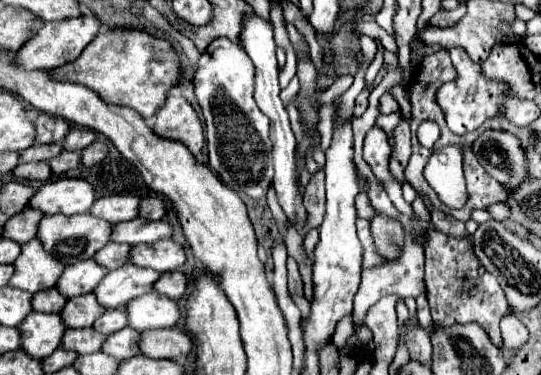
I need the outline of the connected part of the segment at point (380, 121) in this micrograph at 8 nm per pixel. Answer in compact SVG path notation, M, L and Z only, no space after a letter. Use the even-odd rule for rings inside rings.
M398 111L392 113L392 115L382 115L382 117L376 119L376 127L380 127L382 131L386 131L388 143L390 143L392 149L394 149L394 135L392 135L392 131L396 129L398 123L400 123L400 113L398 113Z

